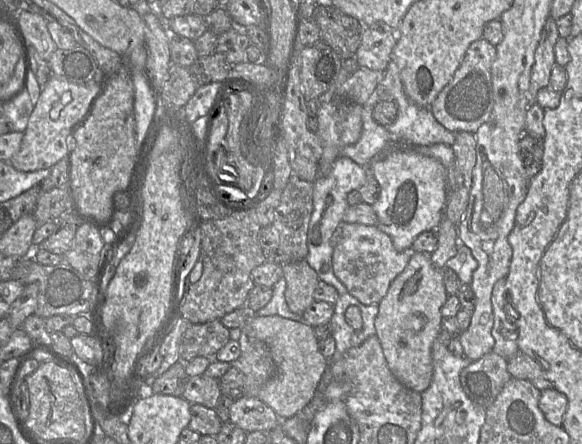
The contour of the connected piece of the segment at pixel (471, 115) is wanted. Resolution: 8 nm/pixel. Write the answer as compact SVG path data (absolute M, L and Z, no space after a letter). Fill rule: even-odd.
M483 37L472 42L452 80L440 91L430 106L435 119L447 130L457 133L476 133L491 116L493 109L493 85L491 66L496 58L496 47Z

